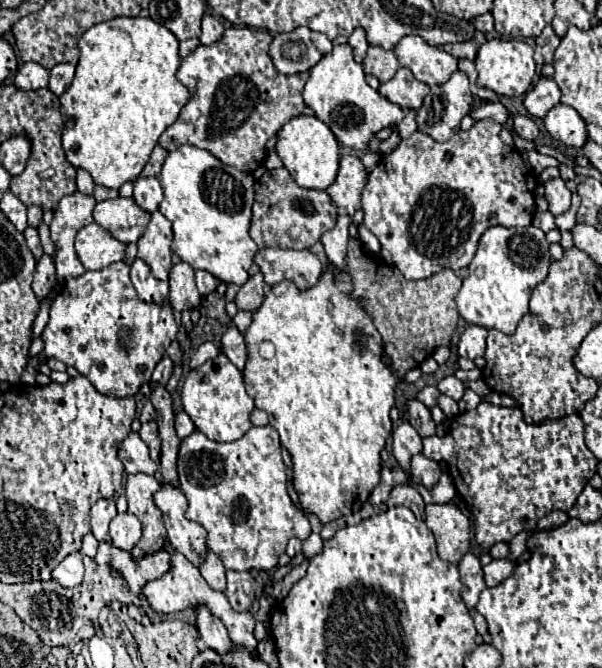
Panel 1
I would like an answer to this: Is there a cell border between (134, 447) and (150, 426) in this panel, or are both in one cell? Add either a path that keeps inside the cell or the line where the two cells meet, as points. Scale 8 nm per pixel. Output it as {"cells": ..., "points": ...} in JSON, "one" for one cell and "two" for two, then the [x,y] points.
{"cells":"two","points":[[138,432],[138,434],[141,436],[141,439],[146,443],[146,446],[149,448],[151,459],[153,459],[153,461],[158,462]]}

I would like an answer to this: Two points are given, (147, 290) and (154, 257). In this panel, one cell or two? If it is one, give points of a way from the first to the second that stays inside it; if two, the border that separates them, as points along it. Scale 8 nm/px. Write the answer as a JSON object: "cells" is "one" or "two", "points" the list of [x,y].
{"cells":"two","points":[[137,258],[149,265],[151,273],[157,279],[168,282]]}

